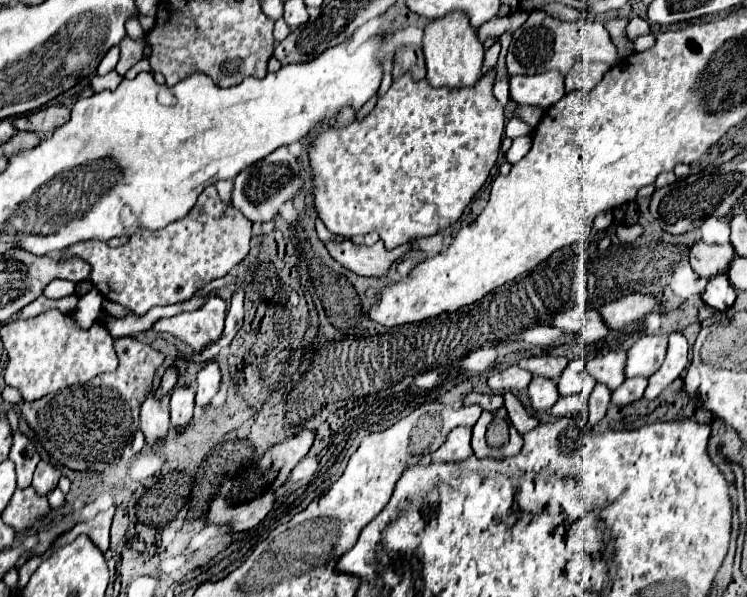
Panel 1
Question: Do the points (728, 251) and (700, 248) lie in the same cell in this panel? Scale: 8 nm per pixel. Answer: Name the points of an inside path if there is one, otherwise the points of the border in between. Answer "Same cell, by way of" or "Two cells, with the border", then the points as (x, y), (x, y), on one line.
Same cell, by way of (714, 252)

